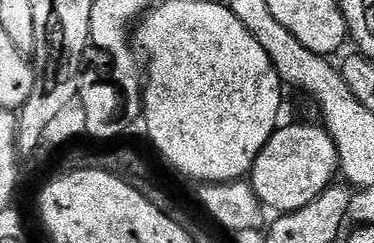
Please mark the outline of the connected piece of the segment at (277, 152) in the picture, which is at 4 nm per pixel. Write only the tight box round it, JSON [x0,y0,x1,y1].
[249,123,340,213]

